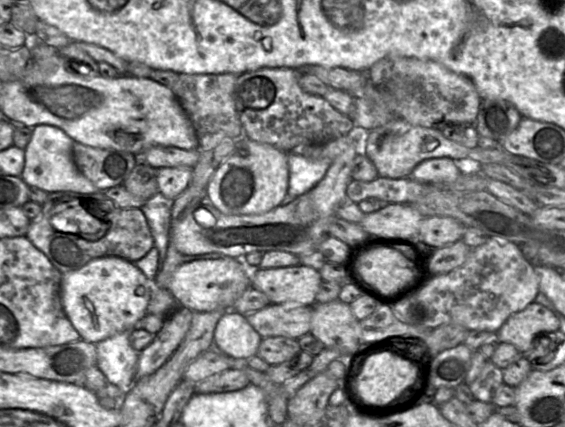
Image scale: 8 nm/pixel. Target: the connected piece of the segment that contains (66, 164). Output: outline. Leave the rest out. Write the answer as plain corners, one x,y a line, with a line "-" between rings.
41,124
33,127
33,134
25,148
25,167
21,175
29,187
38,187
48,193
72,191
93,194
100,190
77,168
73,157
74,140
62,129

